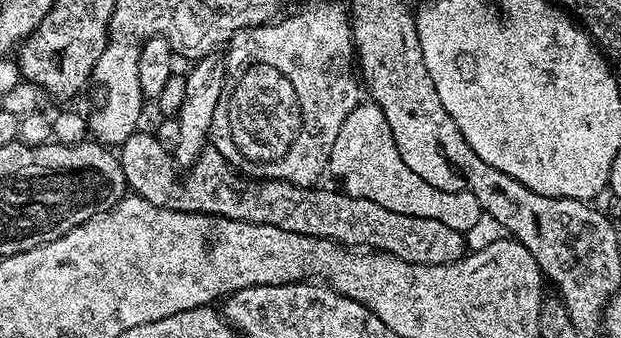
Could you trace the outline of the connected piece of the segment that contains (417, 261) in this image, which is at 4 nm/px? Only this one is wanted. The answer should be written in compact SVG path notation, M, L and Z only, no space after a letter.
M155 132L133 133L119 145L118 156L128 189L135 196L146 199L146 203L154 203L154 207L282 227L282 231L294 231L303 237L321 237L327 241L336 241L339 245L389 253L406 263L415 265L449 265L460 260L466 253L465 234L454 231L454 227L446 227L446 223L438 223L438 219L418 219L418 215L398 215L394 211L386 211L386 207L378 207L378 203L370 203L370 199L351 197L349 193L337 191L335 188L320 189L321 187L291 185L289 181L249 179L243 173L236 172L226 159L222 159L217 149L211 147L205 147L200 152L199 159L186 170L181 181L176 178L178 169L174 164L173 154L162 149Z

